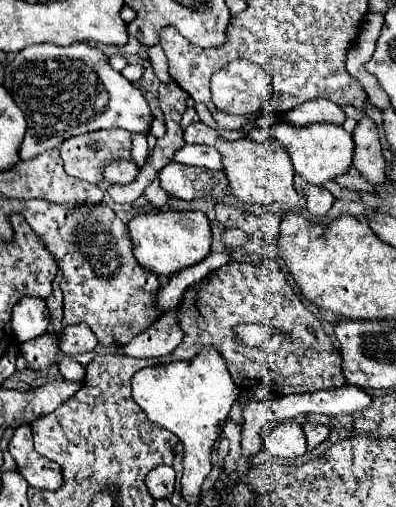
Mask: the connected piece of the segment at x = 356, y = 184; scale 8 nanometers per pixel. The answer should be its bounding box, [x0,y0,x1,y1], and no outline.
[334,166,374,192]

